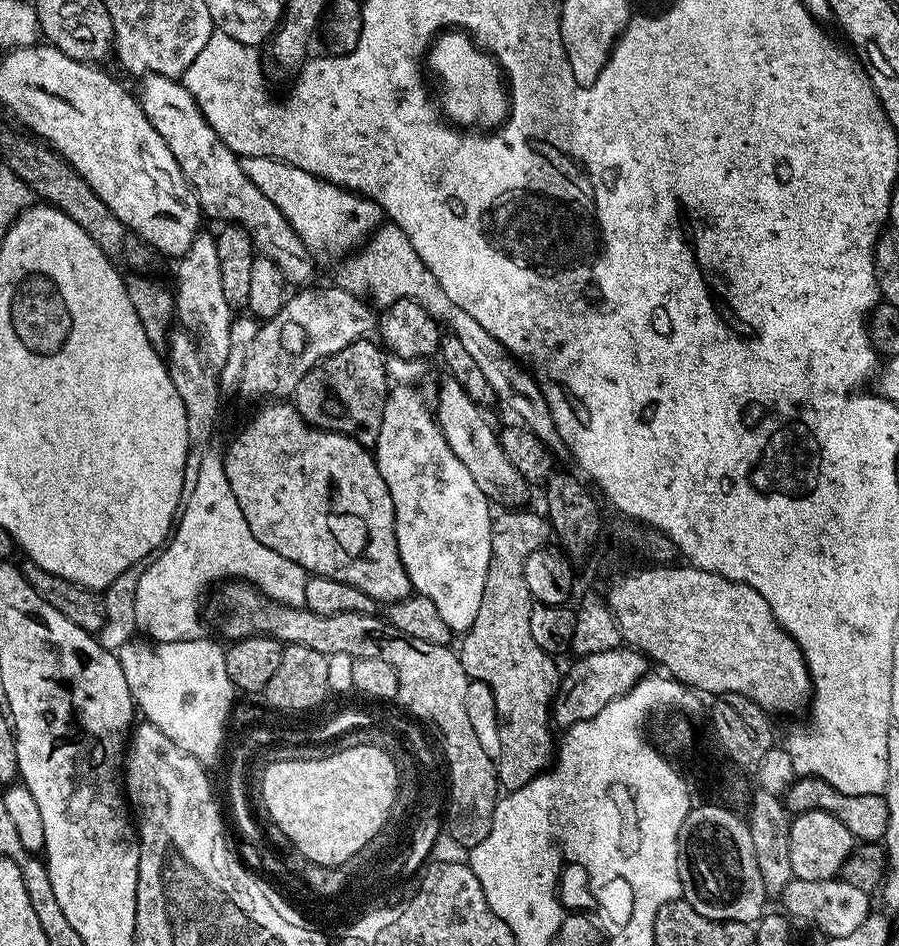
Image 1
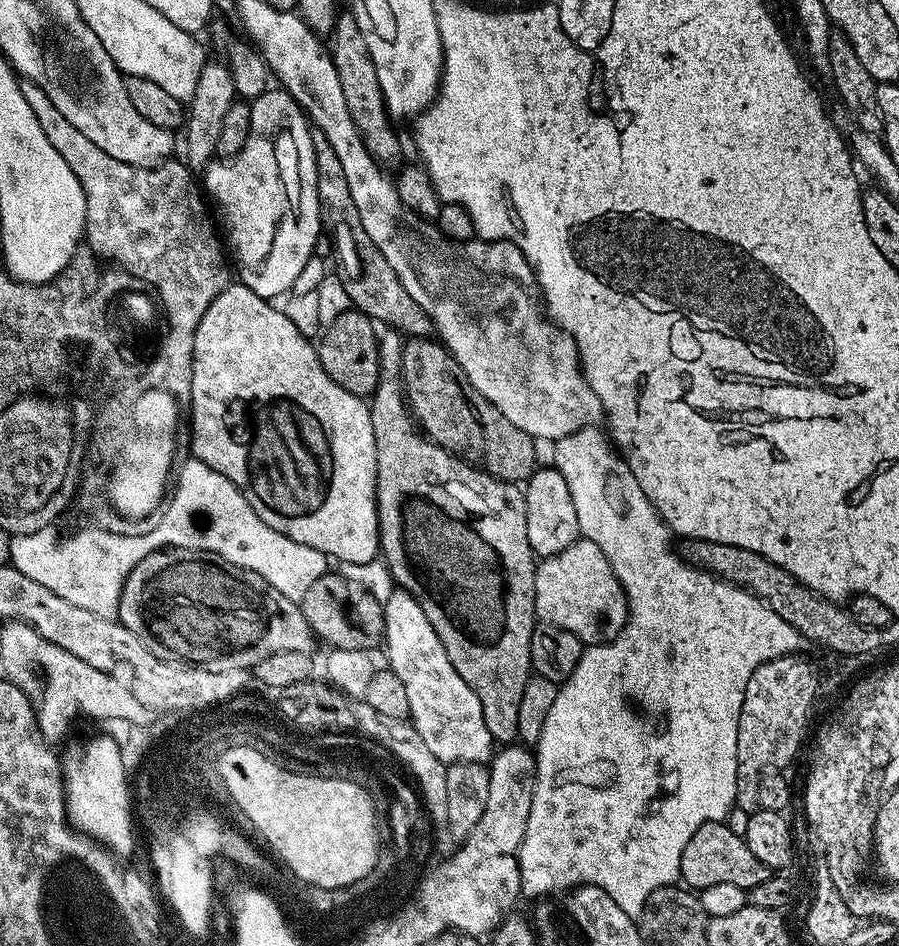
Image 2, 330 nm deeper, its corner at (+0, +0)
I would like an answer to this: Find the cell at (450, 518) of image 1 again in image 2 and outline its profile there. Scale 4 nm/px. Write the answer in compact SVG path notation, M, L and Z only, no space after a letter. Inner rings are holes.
M394 590L384 607L384 640L383 650L388 651L387 667L391 668L406 686L406 695L410 701L410 723L415 728L418 738L426 742L426 750L434 754L440 763L449 764L483 764L487 765L494 755L494 741L490 730L486 730L486 718L482 714L482 702L478 702L478 694L462 682L462 674L454 670L438 634L434 634L434 626L430 626L430 618L422 614L422 606L403 590Z

